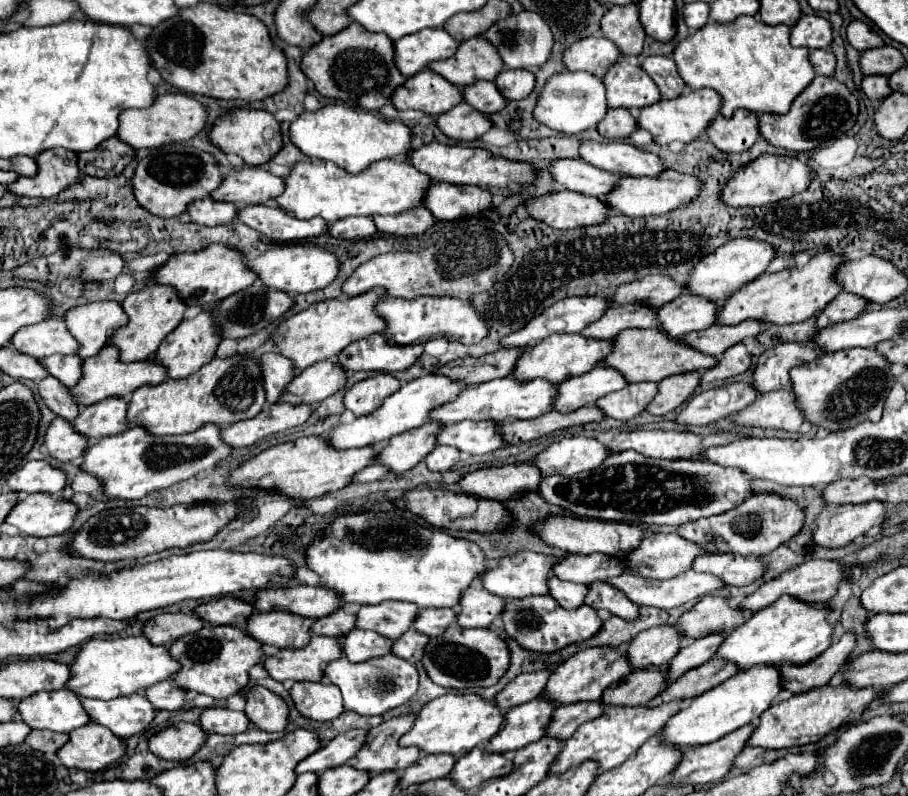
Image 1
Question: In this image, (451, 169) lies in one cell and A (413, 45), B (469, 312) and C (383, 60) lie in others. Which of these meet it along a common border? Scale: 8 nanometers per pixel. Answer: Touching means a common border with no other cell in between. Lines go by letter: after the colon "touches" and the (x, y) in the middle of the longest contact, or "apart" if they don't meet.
A: apart
B: apart
C: apart

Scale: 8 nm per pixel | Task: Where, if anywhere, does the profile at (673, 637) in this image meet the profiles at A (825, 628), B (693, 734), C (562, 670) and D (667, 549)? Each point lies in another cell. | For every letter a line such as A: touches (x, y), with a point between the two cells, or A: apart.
A: apart
B: apart
C: touches (628, 658)
D: apart

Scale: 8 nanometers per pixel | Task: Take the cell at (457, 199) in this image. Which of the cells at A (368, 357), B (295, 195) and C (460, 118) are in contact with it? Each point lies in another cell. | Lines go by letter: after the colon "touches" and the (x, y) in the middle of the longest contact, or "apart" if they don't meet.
A: apart
B: touches (424, 193)
C: apart

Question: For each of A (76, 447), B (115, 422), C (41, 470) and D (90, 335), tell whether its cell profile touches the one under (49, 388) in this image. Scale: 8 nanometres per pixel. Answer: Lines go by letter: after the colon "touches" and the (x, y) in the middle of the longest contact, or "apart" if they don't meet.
A: touches (65, 419)
B: touches (77, 414)
C: apart
D: apart

